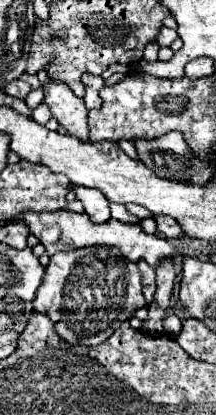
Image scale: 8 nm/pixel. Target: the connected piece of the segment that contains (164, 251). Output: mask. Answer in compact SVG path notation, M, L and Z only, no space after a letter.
M67 209L61 211L23 211L17 215L17 221L29 227L29 233L35 235L39 239L39 243L45 247L47 255L55 255L59 251L75 251L79 247L91 247L91 245L113 245L117 249L123 251L123 255L127 255L133 263L139 263L141 259L145 259L151 267L157 267L163 259L173 259L175 257L175 247L159 235L147 235L141 225L127 225L127 223L119 223L115 219L109 219L107 223L95 225L87 213L73 213Z

